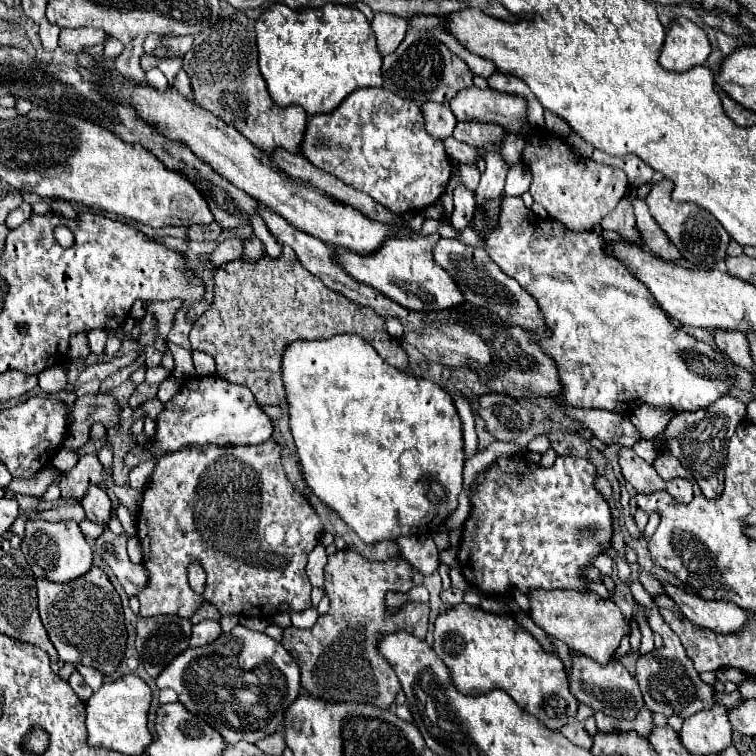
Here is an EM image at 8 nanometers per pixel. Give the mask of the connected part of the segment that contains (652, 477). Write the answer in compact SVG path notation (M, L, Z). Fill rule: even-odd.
M632 449L620 451L620 469L624 479L638 491L638 493L652 493L658 489L664 489L664 481L658 477L652 465L648 465L644 459L640 459Z

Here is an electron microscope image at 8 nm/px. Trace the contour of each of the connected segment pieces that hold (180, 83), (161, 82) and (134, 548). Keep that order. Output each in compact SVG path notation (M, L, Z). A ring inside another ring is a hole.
M184 69L178 71L178 75L174 79L174 87L178 89L180 95L186 95L188 99L192 99L192 87L190 87L190 81L188 81L188 75L184 73Z
M152 67L152 69L146 71L146 81L156 89L166 89L168 87L168 81L166 81L166 77L162 75L162 71L158 67Z
M130 537L128 539L128 557L130 557L132 563L140 563L140 559L142 559L142 545L140 545L138 537Z

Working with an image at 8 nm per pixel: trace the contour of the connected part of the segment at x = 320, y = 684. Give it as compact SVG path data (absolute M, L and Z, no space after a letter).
M342 549L330 555L324 573L324 591L330 597L328 613L320 615L310 629L288 627L280 641L300 667L302 689L330 701L358 701L390 709L400 691L400 681L390 663L378 653L378 637L398 631L414 631L414 635L424 639L430 607L428 603L406 601L394 615L388 615L386 593L408 593L412 587L422 585L422 573L402 557L370 561L352 549Z

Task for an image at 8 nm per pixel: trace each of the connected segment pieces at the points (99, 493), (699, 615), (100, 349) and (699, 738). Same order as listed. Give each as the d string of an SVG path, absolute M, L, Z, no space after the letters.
M94 485L86 491L86 495L82 497L82 507L86 511L86 517L92 523L106 525L112 517L112 501L110 501L108 493L104 489L100 489L98 485Z
M664 583L664 589L668 597L672 597L678 603L686 619L690 619L698 627L726 635L740 631L750 619L750 615L744 609L730 601L706 601L694 593L686 593L684 589L672 587L668 583Z
M104 329L88 331L86 337L88 337L88 347L90 347L90 351L92 351L94 355L104 353L104 345L106 345L106 331L104 331Z
M716 703L712 709L684 719L680 739L692 753L712 755L724 751L732 743L728 709L722 703Z

